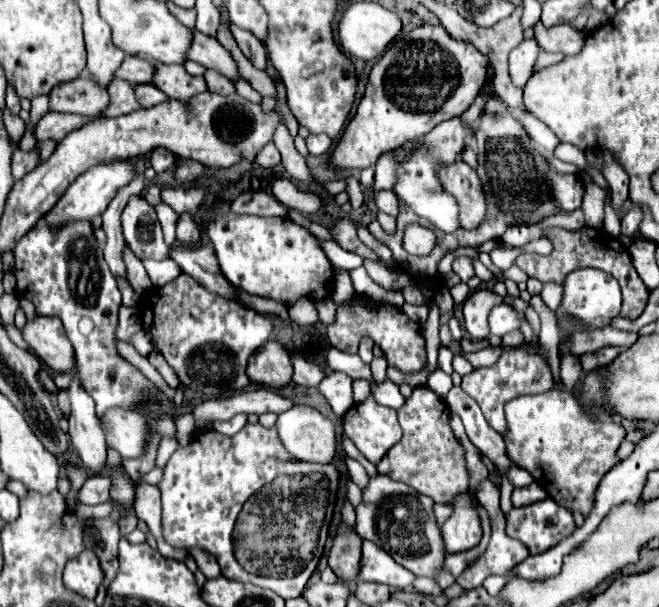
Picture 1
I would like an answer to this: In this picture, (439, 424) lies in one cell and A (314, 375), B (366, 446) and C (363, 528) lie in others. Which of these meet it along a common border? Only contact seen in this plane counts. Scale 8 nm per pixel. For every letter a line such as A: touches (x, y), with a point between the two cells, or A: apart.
A: apart
B: touches (398, 441)
C: touches (407, 485)

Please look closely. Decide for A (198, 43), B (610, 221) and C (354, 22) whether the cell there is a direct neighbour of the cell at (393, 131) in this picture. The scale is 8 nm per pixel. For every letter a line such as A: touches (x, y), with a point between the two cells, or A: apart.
A: apart
B: apart
C: touches (386, 47)

